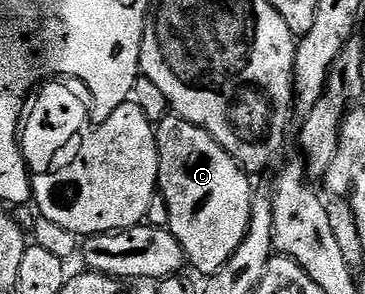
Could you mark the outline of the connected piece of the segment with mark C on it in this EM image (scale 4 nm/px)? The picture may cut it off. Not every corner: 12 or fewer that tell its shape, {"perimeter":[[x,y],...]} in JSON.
{"perimeter":[[180,115],[156,125],[158,192],[209,278],[248,234],[247,169]]}

